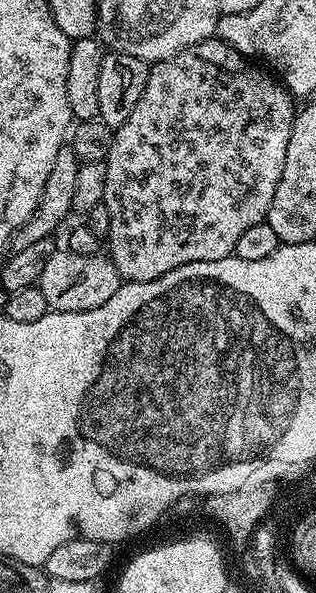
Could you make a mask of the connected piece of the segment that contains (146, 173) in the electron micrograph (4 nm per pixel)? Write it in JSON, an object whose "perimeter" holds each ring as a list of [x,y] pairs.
{"perimeter":[[[210,39],[187,47],[171,59],[156,62],[150,68],[147,87],[143,87],[143,95],[139,95],[135,111],[127,115],[127,123],[123,123],[114,132],[109,154],[104,160],[107,167],[107,183],[103,204],[110,216],[107,256],[115,263],[119,275],[125,281],[159,279],[167,275],[167,271],[175,271],[175,267],[183,267],[187,263],[218,261],[224,257],[231,257],[235,243],[239,243],[239,235],[243,235],[247,227],[255,227],[255,223],[268,218],[271,199],[275,199],[275,187],[279,187],[279,179],[283,175],[283,159],[287,159],[287,143],[291,139],[295,101],[276,76],[270,75],[264,68],[261,70],[256,67],[261,68],[250,58],[232,49],[226,41]]]}

